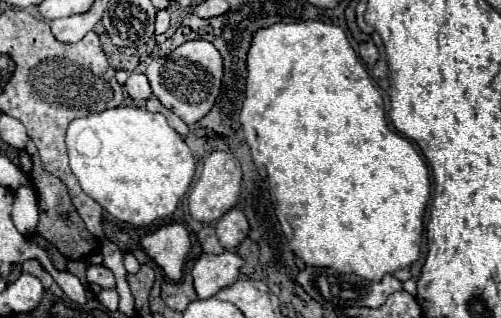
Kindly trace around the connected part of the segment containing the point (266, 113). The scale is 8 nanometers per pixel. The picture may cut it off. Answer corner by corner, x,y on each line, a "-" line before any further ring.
299,21
299,23
279,23
255,33
255,41
251,43
247,55
247,87
245,87
245,103
239,115
239,121
245,131
245,139
251,147
253,161
263,175
267,189
275,203
275,213
281,223
281,229
289,241
293,253
311,267
331,267
339,273
353,273
369,281
381,281
383,275
395,273
403,267
413,265
421,253
421,237
423,237
423,215
431,199
431,180
428,167
417,149
403,135
393,133
385,121
383,97
367,71
361,67
355,51
351,49
345,33
337,25
327,25
321,21

